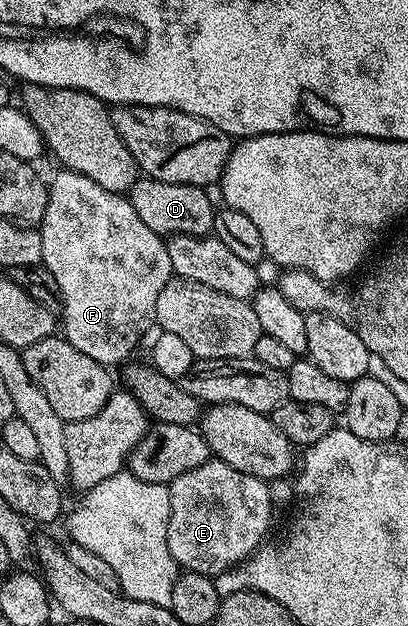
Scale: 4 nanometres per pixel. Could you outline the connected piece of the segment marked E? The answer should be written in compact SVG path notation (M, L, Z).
M209 460L194 472L167 483L170 498L166 536L170 556L189 573L216 577L240 565L265 541L272 522L272 494L263 478L238 472L230 464Z

